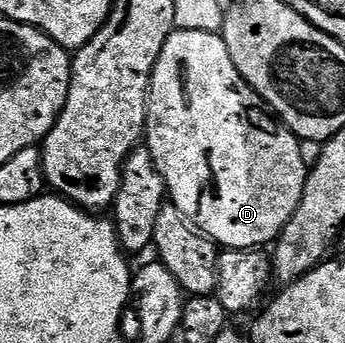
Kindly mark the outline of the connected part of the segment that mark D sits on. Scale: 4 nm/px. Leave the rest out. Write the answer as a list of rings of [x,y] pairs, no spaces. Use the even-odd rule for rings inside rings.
[[[174,29],[173,34],[167,36],[167,44],[163,44],[163,52],[159,52],[159,60],[153,69],[153,78],[149,81],[147,149],[155,160],[157,170],[163,176],[168,201],[177,206],[179,212],[183,212],[183,216],[187,216],[187,220],[191,220],[191,224],[195,224],[195,228],[207,235],[211,241],[216,242],[218,247],[245,251],[256,251],[258,248],[265,248],[265,245],[268,247],[276,243],[287,220],[291,220],[291,216],[295,216],[295,208],[299,208],[307,173],[300,151],[300,141],[276,114],[267,109],[264,100],[249,87],[239,68],[235,68],[231,60],[231,52],[220,33]]]

